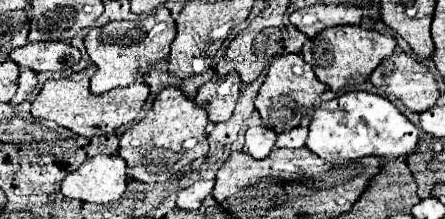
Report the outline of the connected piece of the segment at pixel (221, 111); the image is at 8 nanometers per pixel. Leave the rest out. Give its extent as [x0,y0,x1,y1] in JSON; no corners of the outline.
[194,73,240,123]

